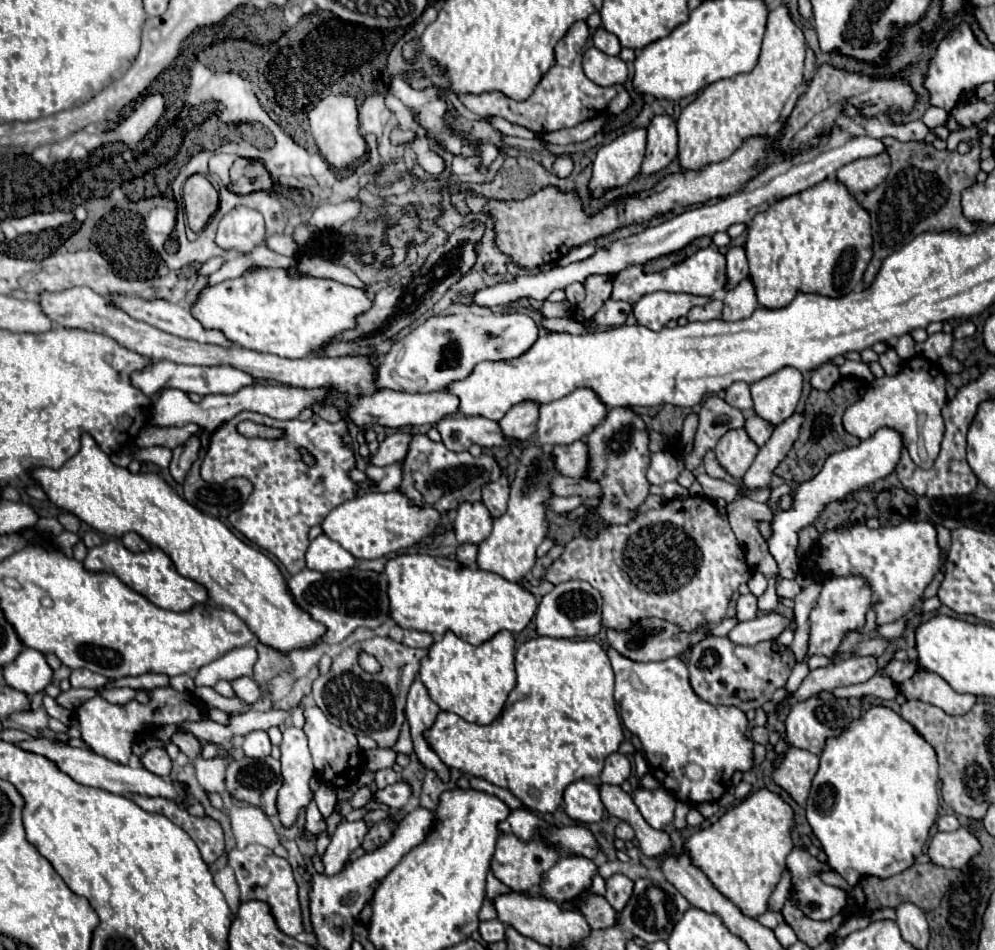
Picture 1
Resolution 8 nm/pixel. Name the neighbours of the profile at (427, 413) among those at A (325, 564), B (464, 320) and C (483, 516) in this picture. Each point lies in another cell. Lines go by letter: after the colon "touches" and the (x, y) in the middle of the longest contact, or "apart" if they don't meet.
A: apart
B: touches (412, 392)
C: apart

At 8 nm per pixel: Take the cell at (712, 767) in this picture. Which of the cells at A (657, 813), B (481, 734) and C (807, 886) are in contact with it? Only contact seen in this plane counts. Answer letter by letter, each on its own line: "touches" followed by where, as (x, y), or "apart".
A: touches (669, 792)
B: touches (614, 688)
C: apart

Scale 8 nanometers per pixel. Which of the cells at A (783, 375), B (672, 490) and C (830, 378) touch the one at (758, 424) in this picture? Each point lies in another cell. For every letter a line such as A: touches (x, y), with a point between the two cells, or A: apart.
A: touches (764, 418)
B: apart
C: apart

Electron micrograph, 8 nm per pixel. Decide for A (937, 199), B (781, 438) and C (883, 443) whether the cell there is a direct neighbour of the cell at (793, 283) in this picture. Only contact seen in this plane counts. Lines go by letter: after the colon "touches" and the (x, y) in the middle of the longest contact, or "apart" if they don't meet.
A: touches (871, 235)
B: apart
C: apart

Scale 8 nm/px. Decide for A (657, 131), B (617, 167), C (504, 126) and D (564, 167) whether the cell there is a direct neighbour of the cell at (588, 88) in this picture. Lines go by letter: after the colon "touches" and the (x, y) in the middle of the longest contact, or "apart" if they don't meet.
A: apart
B: apart
C: touches (515, 123)
D: apart

